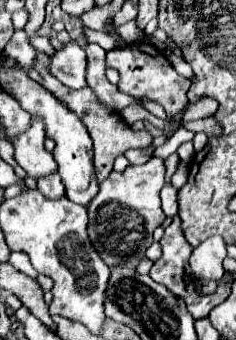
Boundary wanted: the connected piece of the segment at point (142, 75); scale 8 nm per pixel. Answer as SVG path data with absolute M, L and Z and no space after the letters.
M133 42L127 44L123 48L115 48L111 52L107 52L107 68L113 68L119 72L121 82L119 82L119 90L133 96L133 98L149 98L159 102L169 120L173 116L177 116L185 106L187 106L187 90L191 86L191 82L183 76L179 76L171 62L151 44L151 42Z

